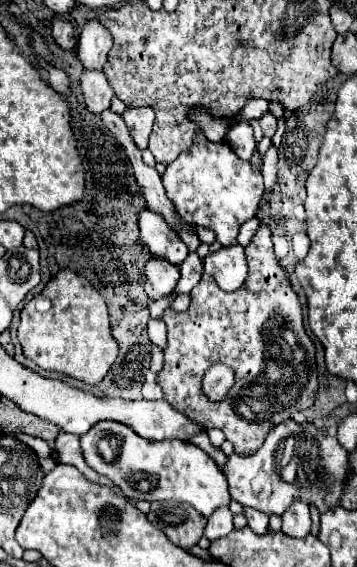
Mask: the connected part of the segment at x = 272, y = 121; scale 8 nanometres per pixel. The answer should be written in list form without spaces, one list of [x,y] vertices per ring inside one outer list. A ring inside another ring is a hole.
[[[272,113],[262,115],[262,117],[260,117],[260,127],[262,127],[262,131],[264,131],[266,137],[272,137],[274,131],[276,131],[276,117],[274,117]]]

